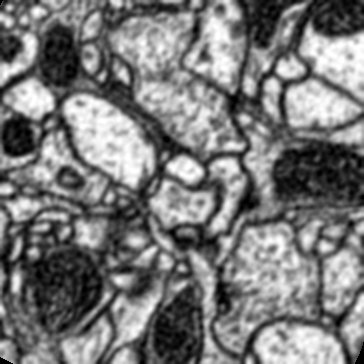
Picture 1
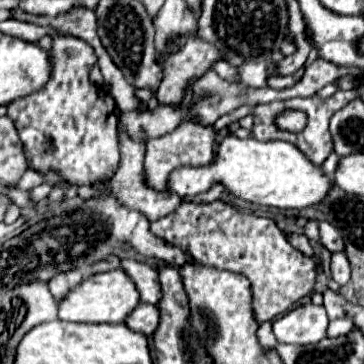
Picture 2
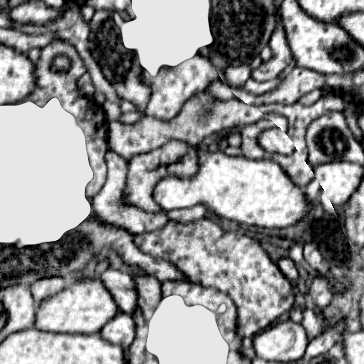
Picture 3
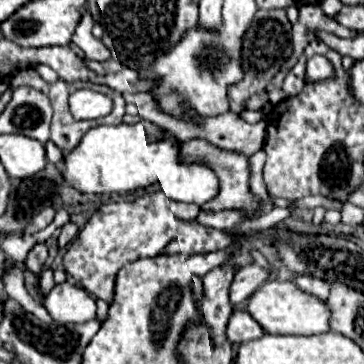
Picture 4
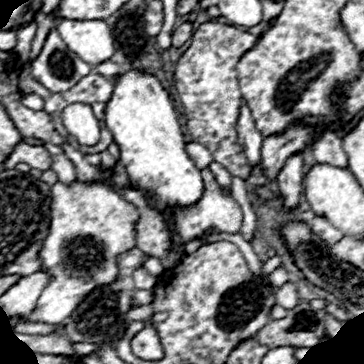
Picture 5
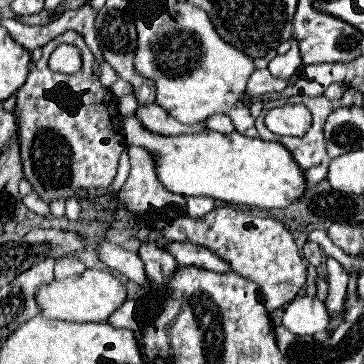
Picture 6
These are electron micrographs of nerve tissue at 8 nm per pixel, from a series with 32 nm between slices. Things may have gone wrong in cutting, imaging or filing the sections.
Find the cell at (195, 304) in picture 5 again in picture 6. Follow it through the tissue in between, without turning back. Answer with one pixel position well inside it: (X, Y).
(71, 132)

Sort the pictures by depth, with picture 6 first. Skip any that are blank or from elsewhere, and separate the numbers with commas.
6, 5, 4, 3, 2, 1

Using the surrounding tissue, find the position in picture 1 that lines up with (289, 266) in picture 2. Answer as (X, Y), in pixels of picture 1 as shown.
(139, 50)

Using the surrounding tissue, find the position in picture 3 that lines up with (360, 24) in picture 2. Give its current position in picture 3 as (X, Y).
(343, 33)

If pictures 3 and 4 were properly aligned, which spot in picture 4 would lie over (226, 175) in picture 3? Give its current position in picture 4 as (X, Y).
(137, 144)

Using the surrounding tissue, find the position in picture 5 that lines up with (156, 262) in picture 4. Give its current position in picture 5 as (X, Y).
(251, 100)

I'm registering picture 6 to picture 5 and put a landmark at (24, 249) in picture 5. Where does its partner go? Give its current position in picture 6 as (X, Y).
(213, 5)

